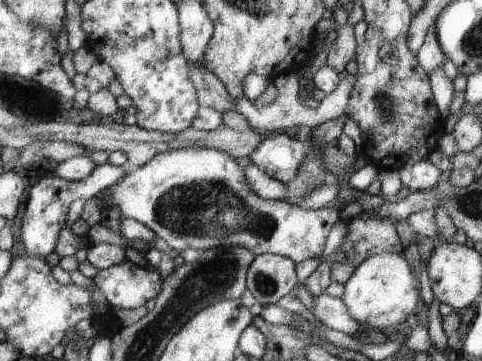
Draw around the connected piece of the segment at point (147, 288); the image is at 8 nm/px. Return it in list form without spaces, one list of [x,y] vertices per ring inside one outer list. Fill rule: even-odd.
[[[127,260],[101,270],[94,281],[102,288],[109,305],[132,310],[156,299],[161,293],[164,279],[159,275],[157,266],[139,267]]]

